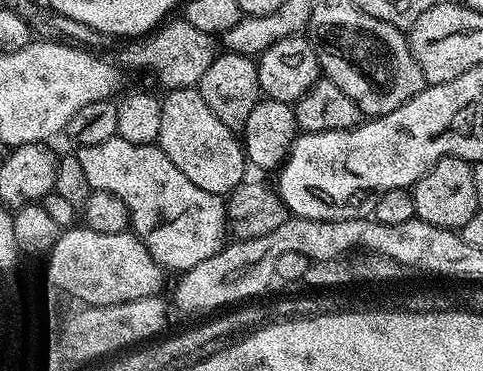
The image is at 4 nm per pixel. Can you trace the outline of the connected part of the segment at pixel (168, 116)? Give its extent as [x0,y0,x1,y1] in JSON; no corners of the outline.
[157,86,247,196]

